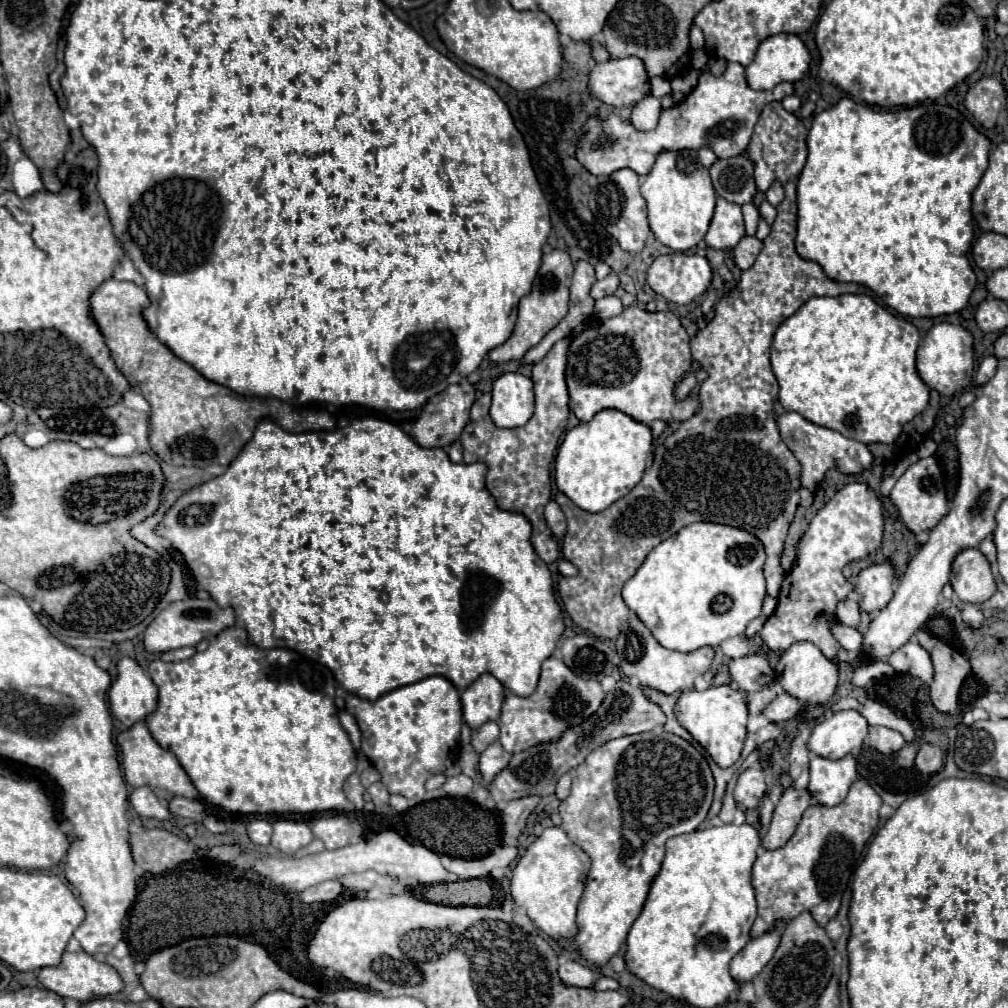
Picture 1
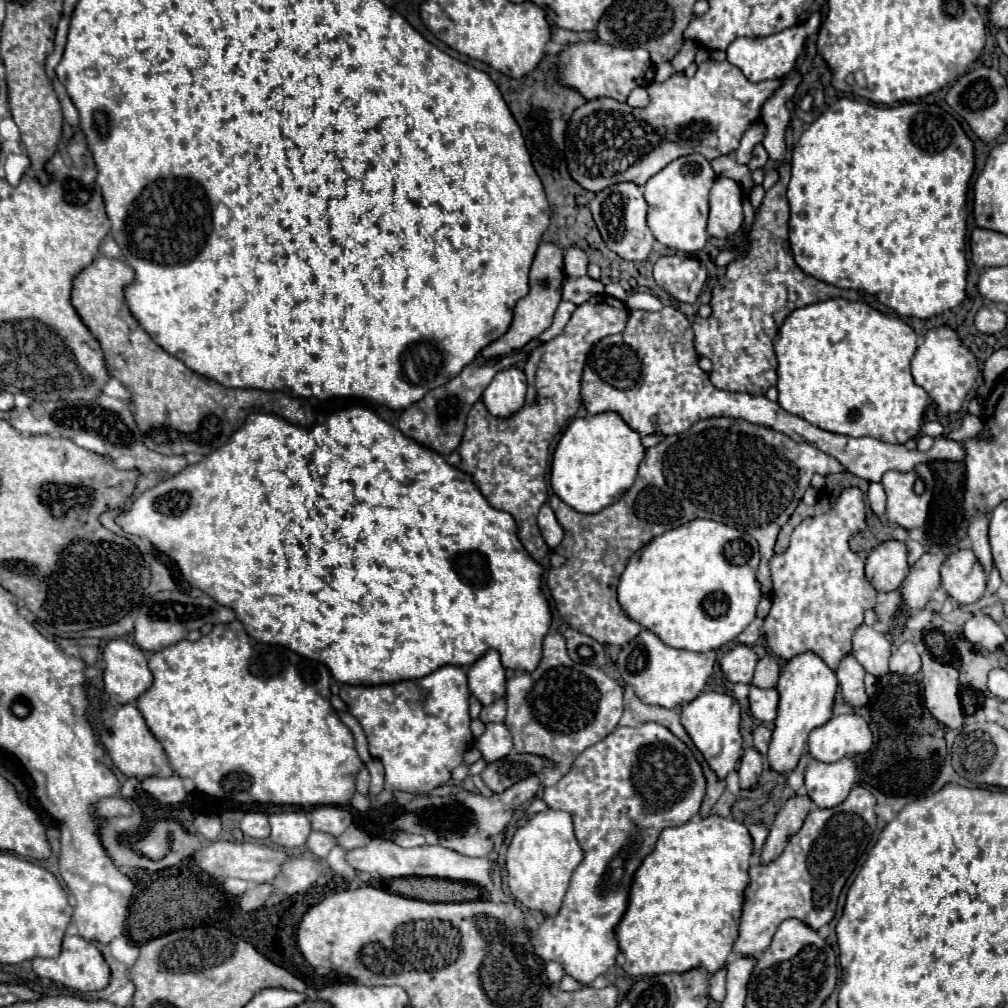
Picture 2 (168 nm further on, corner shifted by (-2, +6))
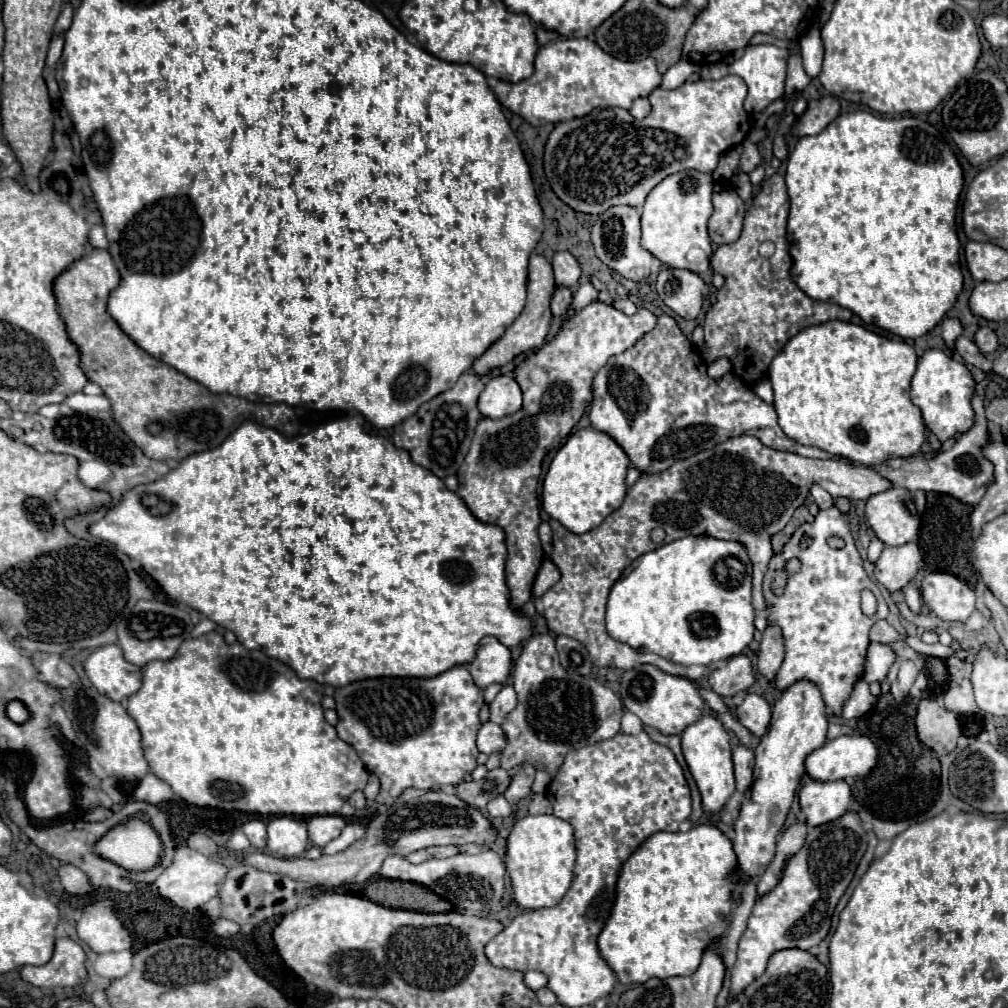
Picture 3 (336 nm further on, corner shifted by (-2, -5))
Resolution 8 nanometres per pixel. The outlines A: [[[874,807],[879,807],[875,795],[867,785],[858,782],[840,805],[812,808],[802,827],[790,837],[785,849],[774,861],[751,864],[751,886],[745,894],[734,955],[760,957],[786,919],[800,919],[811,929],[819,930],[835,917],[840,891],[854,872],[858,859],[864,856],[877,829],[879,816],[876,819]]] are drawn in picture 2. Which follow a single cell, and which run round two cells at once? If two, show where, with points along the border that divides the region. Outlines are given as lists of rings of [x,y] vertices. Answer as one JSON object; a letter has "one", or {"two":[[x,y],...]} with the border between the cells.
{"A":"one"}

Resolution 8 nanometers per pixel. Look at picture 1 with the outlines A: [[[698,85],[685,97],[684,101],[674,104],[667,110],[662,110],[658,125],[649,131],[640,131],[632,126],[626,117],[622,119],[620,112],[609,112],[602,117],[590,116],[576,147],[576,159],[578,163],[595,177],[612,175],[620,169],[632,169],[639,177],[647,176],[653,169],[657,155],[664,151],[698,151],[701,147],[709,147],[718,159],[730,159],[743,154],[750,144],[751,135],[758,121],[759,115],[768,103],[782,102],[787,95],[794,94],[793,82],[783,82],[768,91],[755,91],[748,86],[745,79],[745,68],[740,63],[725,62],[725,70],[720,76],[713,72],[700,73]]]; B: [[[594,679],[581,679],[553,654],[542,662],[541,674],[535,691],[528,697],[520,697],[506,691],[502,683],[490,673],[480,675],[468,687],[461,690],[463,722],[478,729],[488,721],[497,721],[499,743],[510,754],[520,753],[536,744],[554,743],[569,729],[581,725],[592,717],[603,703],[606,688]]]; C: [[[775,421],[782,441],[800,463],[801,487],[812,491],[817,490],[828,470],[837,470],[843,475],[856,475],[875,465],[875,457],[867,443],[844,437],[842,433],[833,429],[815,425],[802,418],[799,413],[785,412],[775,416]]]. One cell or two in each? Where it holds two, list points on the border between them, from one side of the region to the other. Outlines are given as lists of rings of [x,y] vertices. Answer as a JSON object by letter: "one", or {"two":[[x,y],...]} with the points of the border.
{"A":"one","B":{"two":[[506,691],[501,706],[497,720]]},"C":"one"}

